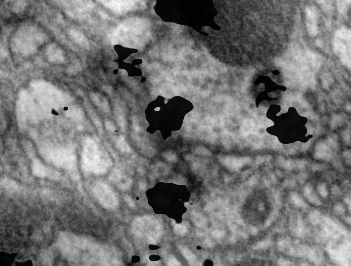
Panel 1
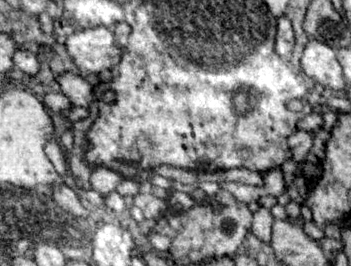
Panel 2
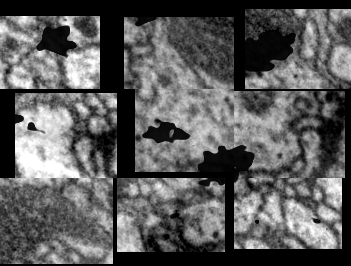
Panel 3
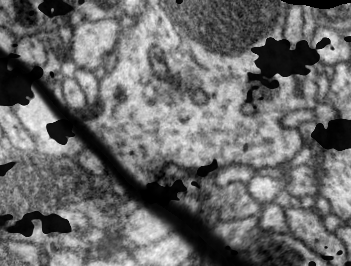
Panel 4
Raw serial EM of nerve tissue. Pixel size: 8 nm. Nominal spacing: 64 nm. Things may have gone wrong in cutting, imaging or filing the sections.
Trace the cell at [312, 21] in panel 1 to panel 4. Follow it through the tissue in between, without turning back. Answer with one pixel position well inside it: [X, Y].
[295, 22]

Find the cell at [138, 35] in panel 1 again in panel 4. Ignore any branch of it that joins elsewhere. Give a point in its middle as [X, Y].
[93, 43]

